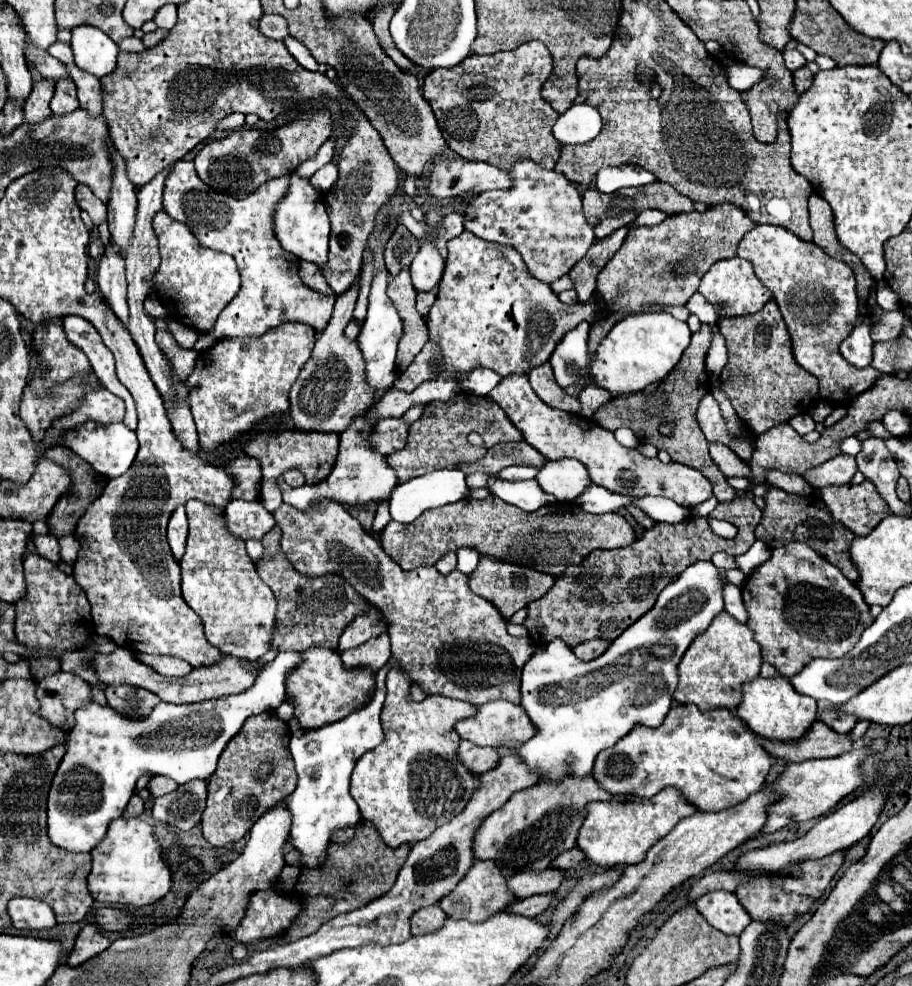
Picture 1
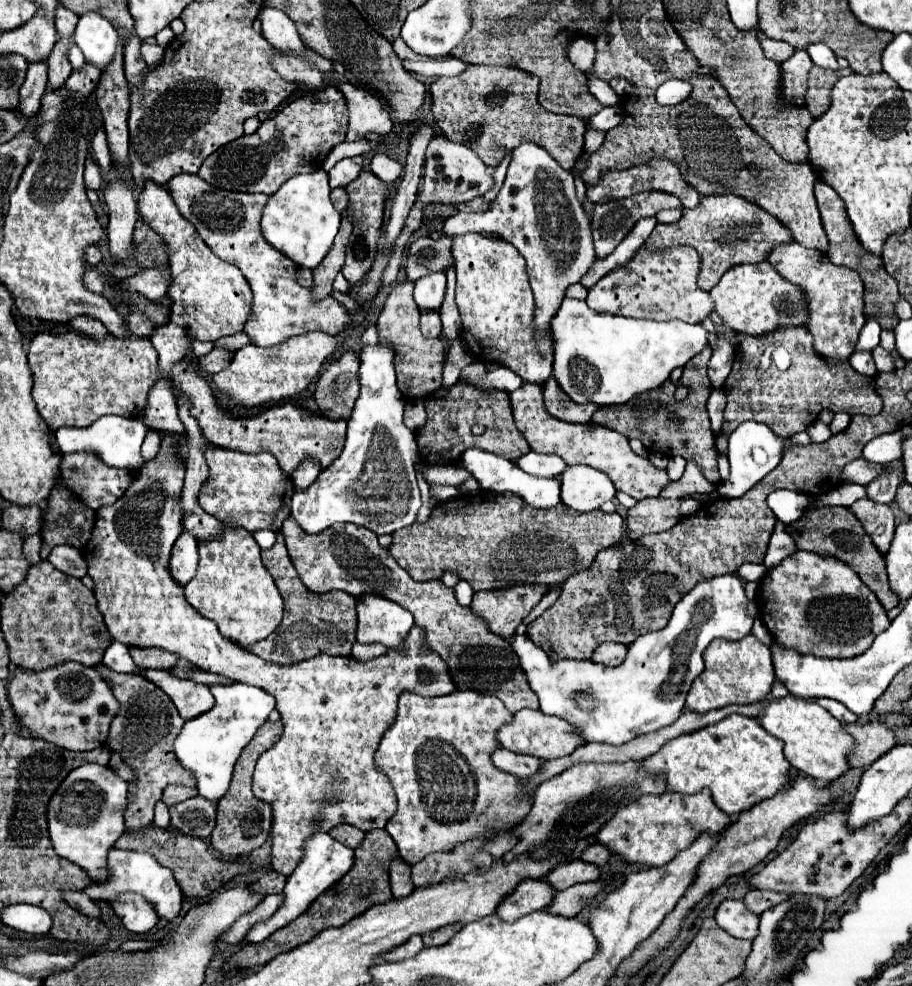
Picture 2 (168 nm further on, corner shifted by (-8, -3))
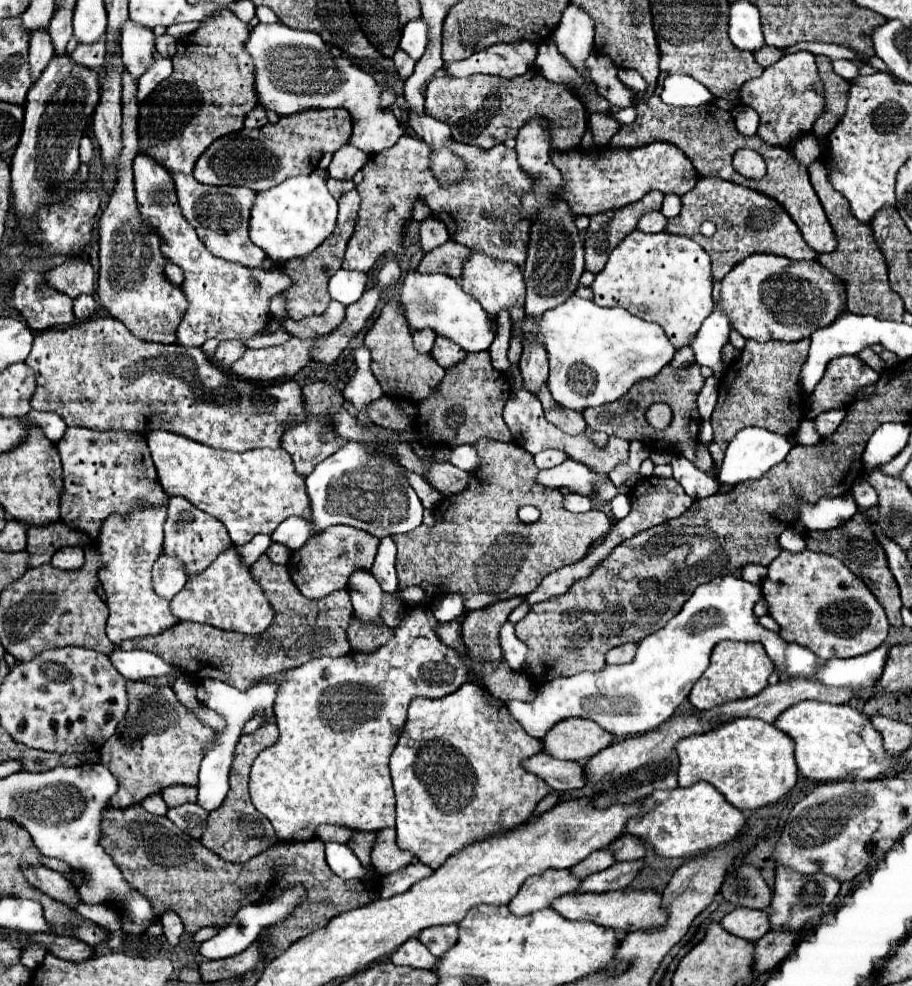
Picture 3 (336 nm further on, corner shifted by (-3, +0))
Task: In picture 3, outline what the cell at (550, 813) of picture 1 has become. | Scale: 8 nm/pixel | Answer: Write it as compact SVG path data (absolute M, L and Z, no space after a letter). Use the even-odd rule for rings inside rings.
M687 716L687 718L671 718L663 726L651 732L627 736L619 744L603 748L601 752L591 756L587 764L583 766L585 786L577 790L561 792L559 802L575 800L575 798L589 798L593 808L605 810L615 804L639 802L643 800L643 796L649 796L653 790L673 790L677 788L677 766L679 766L679 760L675 756L677 740L691 736L691 734L707 732L711 728L713 728L711 724L703 724L703 720L695 716Z

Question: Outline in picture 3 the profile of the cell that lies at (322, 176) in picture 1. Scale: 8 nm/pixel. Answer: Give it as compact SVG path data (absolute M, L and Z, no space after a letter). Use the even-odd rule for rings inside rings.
M345 144L343 148L339 148L333 154L333 160L331 160L329 168L327 168L329 178L351 180L355 176L355 172L365 166L367 160L369 160L369 156L363 150L351 146L351 144Z

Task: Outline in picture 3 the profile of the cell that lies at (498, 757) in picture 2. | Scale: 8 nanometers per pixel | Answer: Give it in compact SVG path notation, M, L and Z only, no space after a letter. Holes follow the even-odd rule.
M535 754L525 758L521 766L537 778L545 780L547 786L555 792L583 786L583 766L579 762L565 762L547 754Z

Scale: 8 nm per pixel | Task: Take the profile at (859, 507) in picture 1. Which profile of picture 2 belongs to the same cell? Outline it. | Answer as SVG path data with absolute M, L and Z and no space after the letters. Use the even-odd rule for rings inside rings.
M860 499L850 509L860 519L860 523L864 525L866 533L872 537L878 551L882 555L888 553L888 547L892 543L892 535L894 535L894 529L896 529L892 509L888 505L874 503L870 499Z

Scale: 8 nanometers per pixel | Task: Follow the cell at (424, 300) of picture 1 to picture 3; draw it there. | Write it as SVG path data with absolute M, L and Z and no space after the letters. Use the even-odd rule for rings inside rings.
M425 328L425 330L415 330L413 332L413 342L415 342L415 348L419 352L429 352L433 348L433 342L435 342L435 332L431 328Z

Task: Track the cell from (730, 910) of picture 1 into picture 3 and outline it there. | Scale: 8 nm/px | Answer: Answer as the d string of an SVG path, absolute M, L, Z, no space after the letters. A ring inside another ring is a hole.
M735 908L733 912L725 914L719 922L727 932L741 936L745 940L759 940L769 932L767 928L767 910L751 910L751 908Z

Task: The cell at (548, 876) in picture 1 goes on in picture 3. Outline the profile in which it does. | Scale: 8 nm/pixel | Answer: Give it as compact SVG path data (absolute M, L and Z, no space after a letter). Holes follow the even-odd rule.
M597 850L597 852L593 852L591 856L587 856L585 860L581 860L579 864L575 864L569 872L573 874L573 876L577 876L577 878L587 878L589 874L595 874L595 872L599 872L599 870L605 870L605 868L609 868L611 864L615 862L615 858L611 856L611 852L607 852L607 850Z

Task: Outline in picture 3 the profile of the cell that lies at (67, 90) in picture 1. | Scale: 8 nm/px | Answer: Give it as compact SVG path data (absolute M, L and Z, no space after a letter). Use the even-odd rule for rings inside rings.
M99 40L99 44L89 44L89 46L83 46L79 44L75 48L75 52L71 54L71 60L85 66L85 68L91 68L91 70L99 70L99 64L105 64L105 48L103 48L103 40Z

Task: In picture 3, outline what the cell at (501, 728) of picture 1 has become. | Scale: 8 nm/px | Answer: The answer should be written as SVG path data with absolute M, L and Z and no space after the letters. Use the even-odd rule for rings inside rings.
M565 718L557 722L543 738L543 752L559 760L587 760L609 746L613 734L605 732L587 718Z

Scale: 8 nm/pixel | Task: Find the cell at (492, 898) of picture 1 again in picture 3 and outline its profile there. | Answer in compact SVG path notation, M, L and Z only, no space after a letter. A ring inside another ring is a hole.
M551 870L547 874L541 874L541 876L531 876L523 882L521 890L517 892L517 896L509 902L509 910L515 914L515 916L525 916L525 914L531 914L531 912L537 912L537 910L543 910L547 906L551 906L551 900L557 900L565 894L571 894L577 886L579 886L579 878L571 876L569 870Z

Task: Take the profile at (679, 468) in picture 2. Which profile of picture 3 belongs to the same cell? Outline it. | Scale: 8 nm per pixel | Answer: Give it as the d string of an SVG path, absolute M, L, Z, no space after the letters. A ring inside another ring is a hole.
M673 454L671 456L671 468L673 468L673 478L683 484L687 496L691 496L693 500L701 500L707 498L711 494L717 492L717 488L721 486L717 478L711 478L707 472L701 472L699 468L695 468L687 458L683 458L681 454Z

